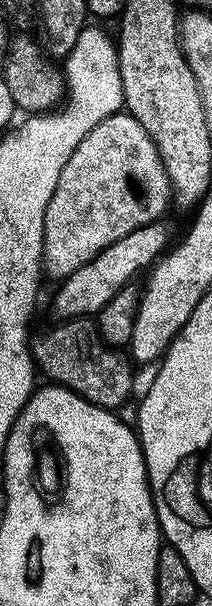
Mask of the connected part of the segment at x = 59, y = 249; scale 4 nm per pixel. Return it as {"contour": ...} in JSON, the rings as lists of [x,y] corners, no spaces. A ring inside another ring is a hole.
{"contour":[[[126,111],[107,116],[73,150],[53,198],[45,210],[43,267],[46,275],[62,278],[73,274],[105,246],[125,238],[150,220],[158,220],[172,199],[171,179],[155,143]]]}

